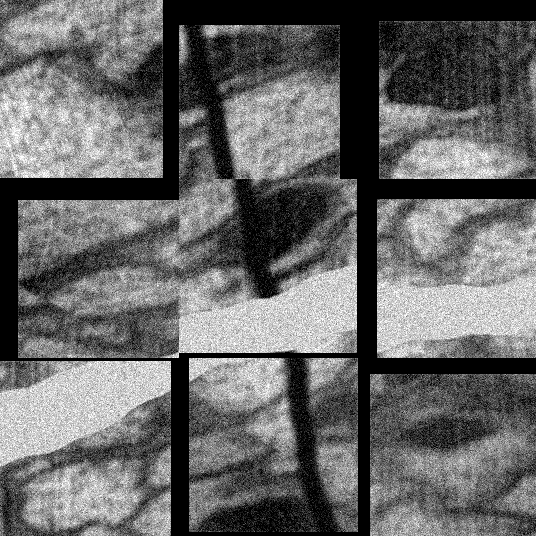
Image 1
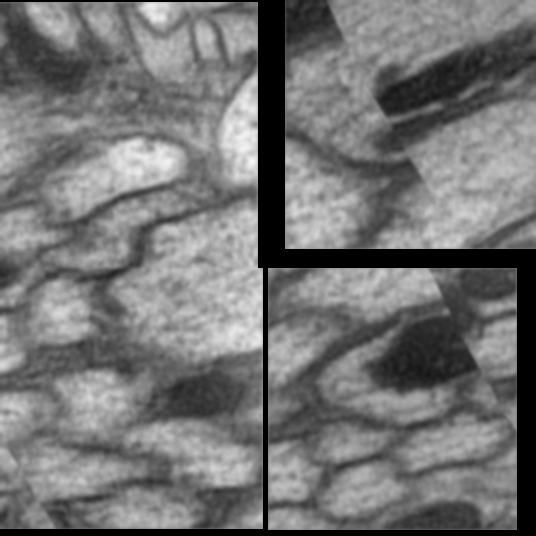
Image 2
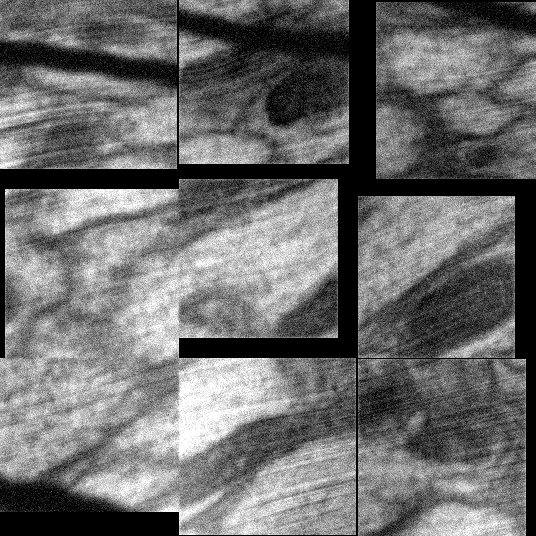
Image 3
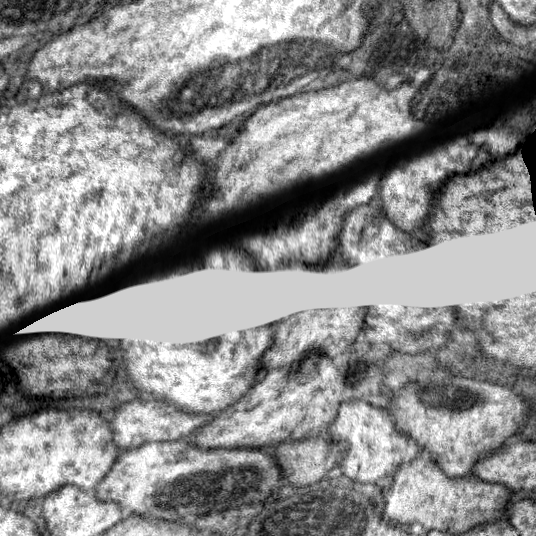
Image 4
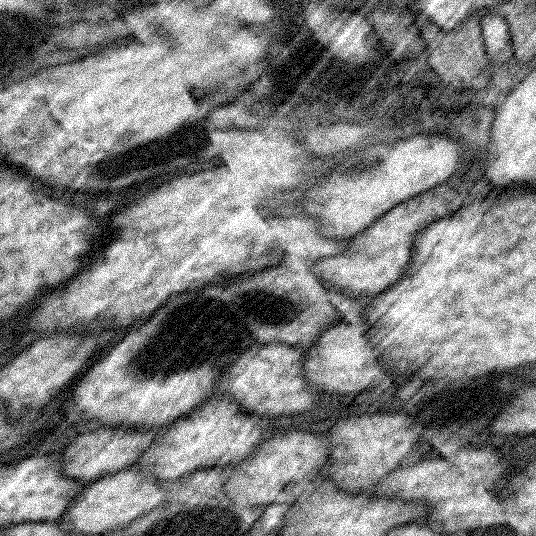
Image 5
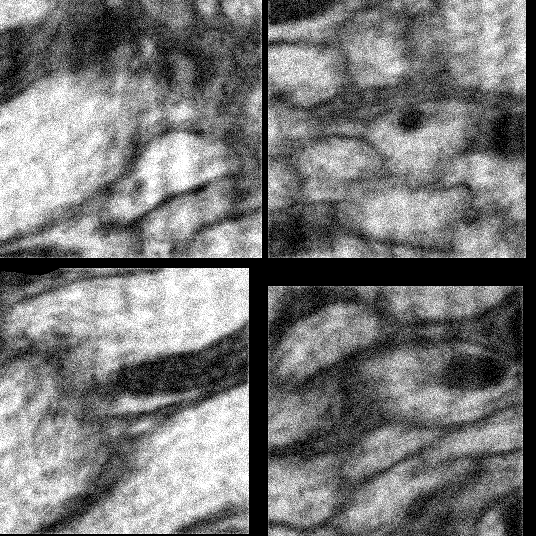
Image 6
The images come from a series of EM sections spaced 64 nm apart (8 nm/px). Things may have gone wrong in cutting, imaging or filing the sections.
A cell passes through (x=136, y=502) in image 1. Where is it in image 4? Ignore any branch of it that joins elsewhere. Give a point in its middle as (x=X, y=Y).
(x=32, y=460)

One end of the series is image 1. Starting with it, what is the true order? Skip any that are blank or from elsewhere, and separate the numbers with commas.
1, 4, 3, 6, 2, 5

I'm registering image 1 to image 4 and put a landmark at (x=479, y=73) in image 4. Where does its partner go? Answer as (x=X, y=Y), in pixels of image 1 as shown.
(x=450, y=56)

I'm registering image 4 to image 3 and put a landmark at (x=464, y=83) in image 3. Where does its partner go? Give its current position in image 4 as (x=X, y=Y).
(x=61, y=482)

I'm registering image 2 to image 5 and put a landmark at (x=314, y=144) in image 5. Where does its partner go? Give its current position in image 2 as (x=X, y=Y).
(x=30, y=132)

